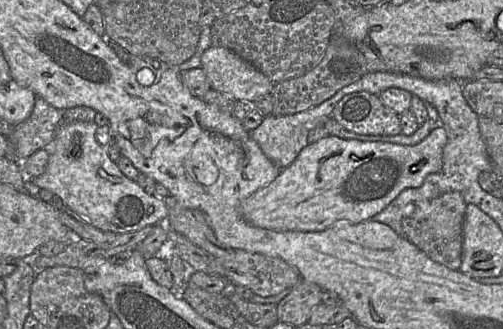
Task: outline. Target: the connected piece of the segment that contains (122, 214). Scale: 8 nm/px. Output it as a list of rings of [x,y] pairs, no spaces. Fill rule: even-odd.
[[[61,118],[61,123],[56,130],[54,139],[52,140],[52,144],[50,145],[50,147],[47,148],[47,150],[49,150],[50,156],[49,156],[49,160],[48,160],[45,172],[41,176],[27,178],[27,180],[34,183],[40,189],[49,190],[50,192],[58,196],[66,207],[68,207],[75,213],[79,214],[81,217],[85,218],[88,222],[90,222],[96,228],[104,230],[104,231],[110,231],[116,234],[124,234],[127,232],[140,230],[146,226],[155,226],[159,224],[161,221],[166,221],[168,211],[167,211],[167,207],[163,199],[155,197],[154,195],[147,194],[140,187],[140,185],[138,185],[134,180],[127,178],[120,171],[117,164],[110,159],[106,151],[106,146],[100,144],[99,141],[97,140],[97,129],[98,129],[98,125],[94,123],[93,121],[92,122],[76,121],[70,124],[62,124],[62,118]],[[78,135],[79,135],[79,145],[78,144],[75,145],[74,138]]]

